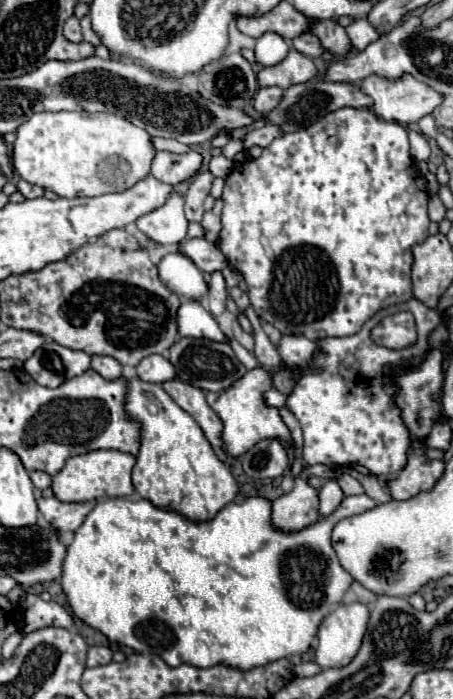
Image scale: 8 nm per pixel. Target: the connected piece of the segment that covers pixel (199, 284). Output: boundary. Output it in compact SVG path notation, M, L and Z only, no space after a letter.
M169 252L161 258L159 278L181 300L201 300L209 292L203 272L179 252Z

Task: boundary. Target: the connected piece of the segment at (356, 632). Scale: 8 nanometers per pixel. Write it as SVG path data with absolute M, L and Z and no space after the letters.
M353 602L341 604L319 626L319 646L315 650L315 662L321 668L347 666L357 654L369 620L367 604Z

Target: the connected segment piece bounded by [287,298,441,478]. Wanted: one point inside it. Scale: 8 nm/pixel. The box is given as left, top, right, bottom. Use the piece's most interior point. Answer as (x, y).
(345, 412)

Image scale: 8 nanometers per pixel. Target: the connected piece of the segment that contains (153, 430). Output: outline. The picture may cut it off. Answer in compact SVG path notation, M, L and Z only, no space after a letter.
M137 376L129 378L125 418L141 426L141 446L131 472L135 492L141 498L151 500L159 508L175 510L189 520L211 520L223 506L233 502L237 482L231 470L217 458L201 426L175 404L161 384L143 382Z

